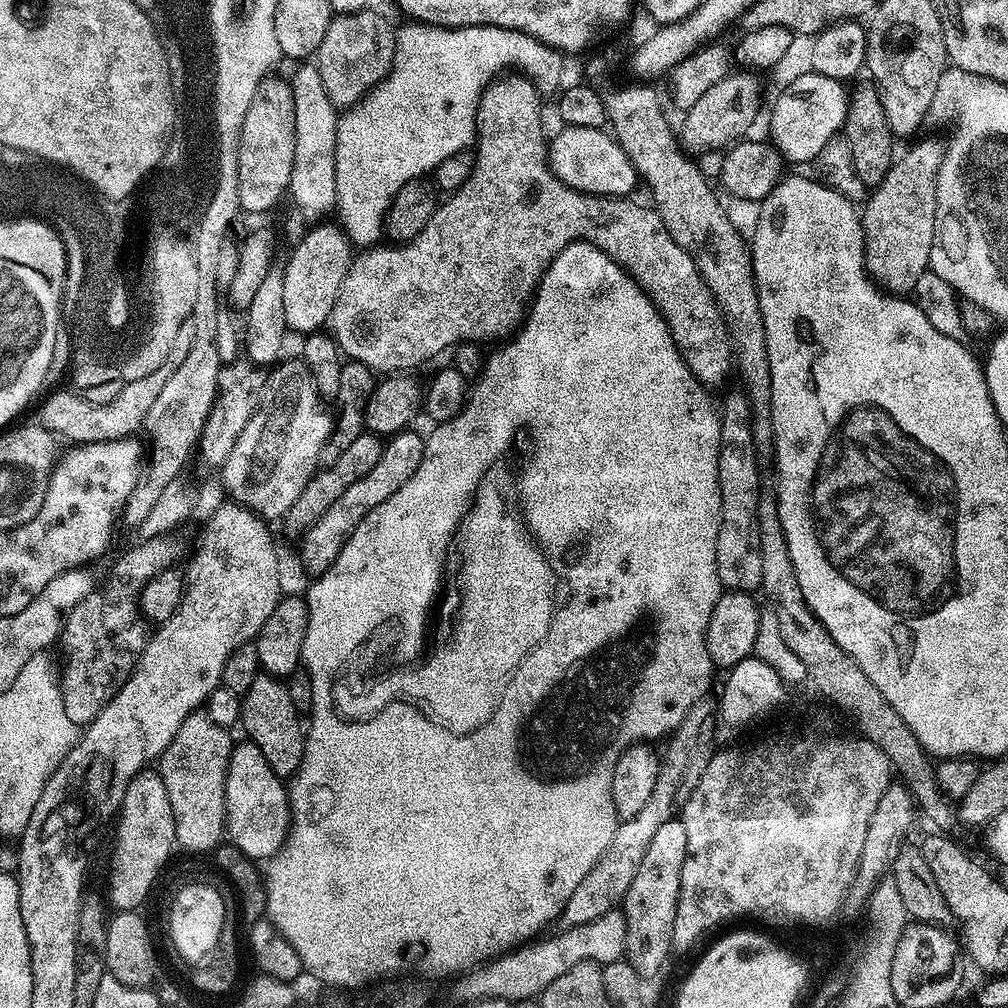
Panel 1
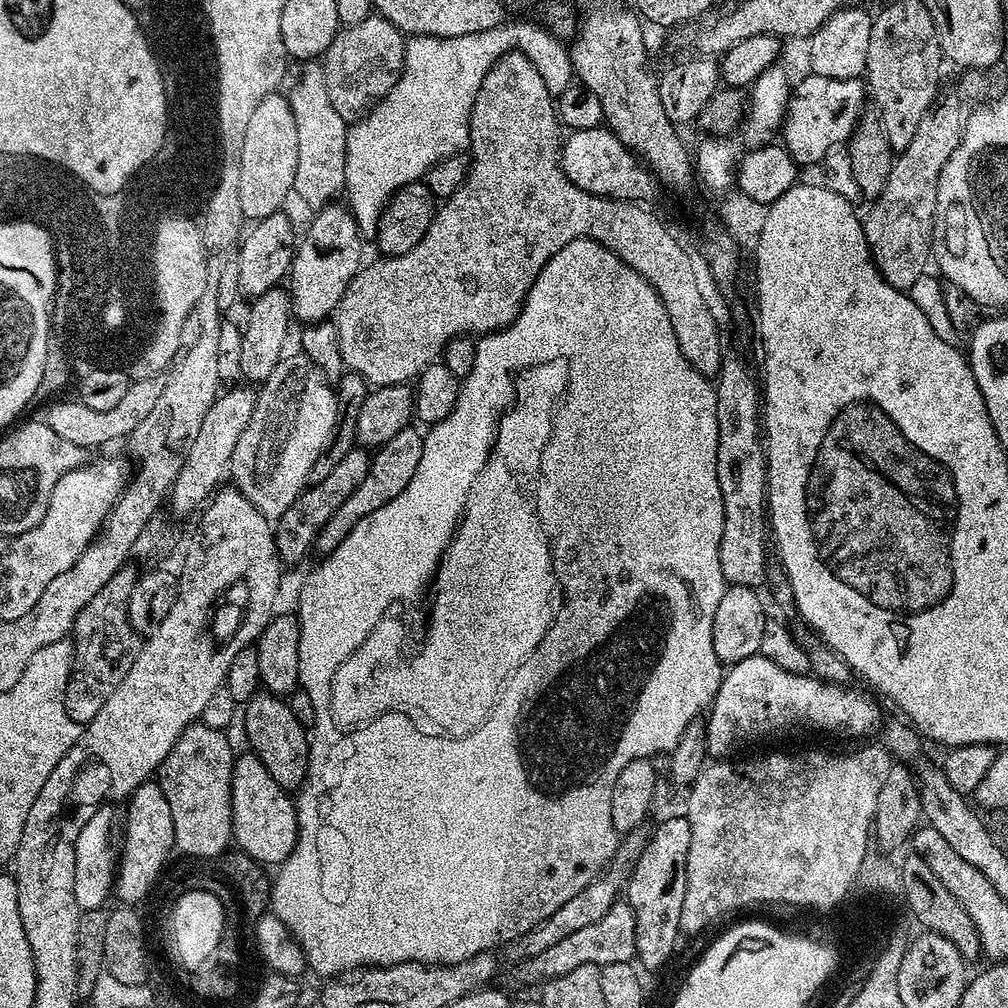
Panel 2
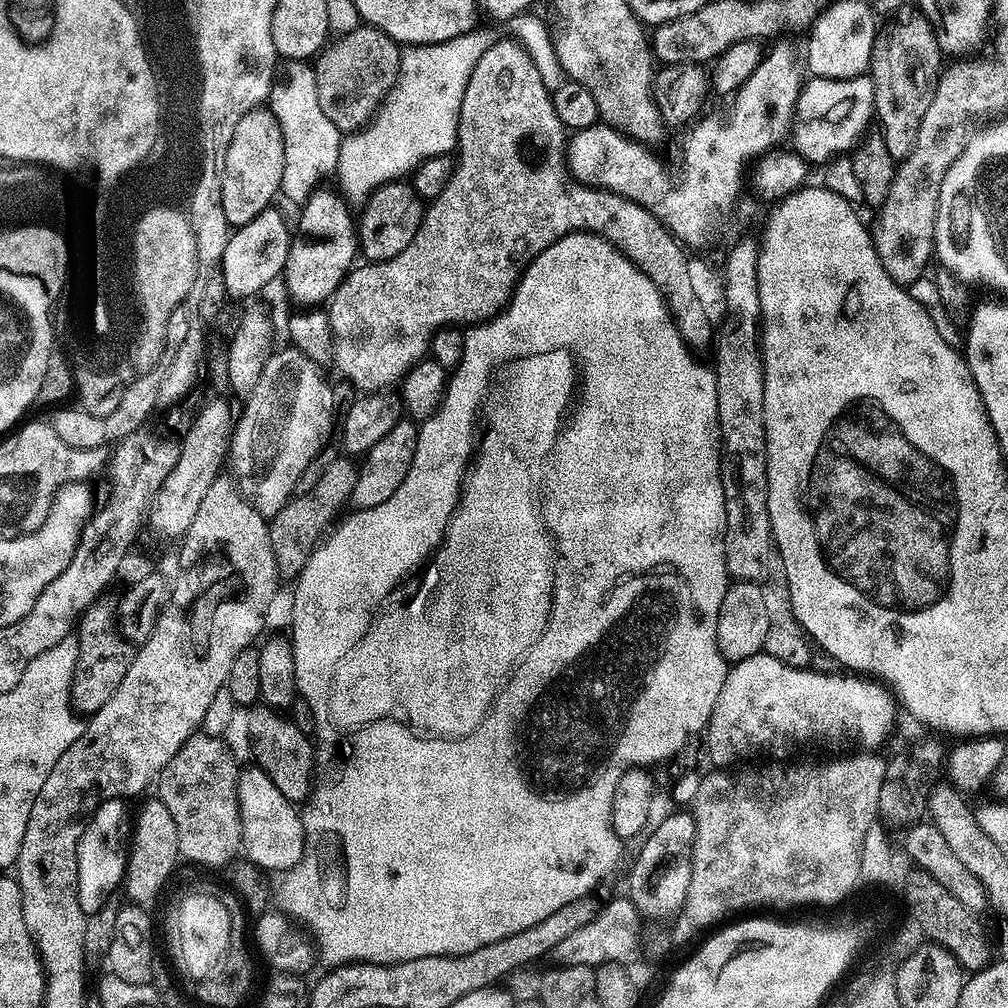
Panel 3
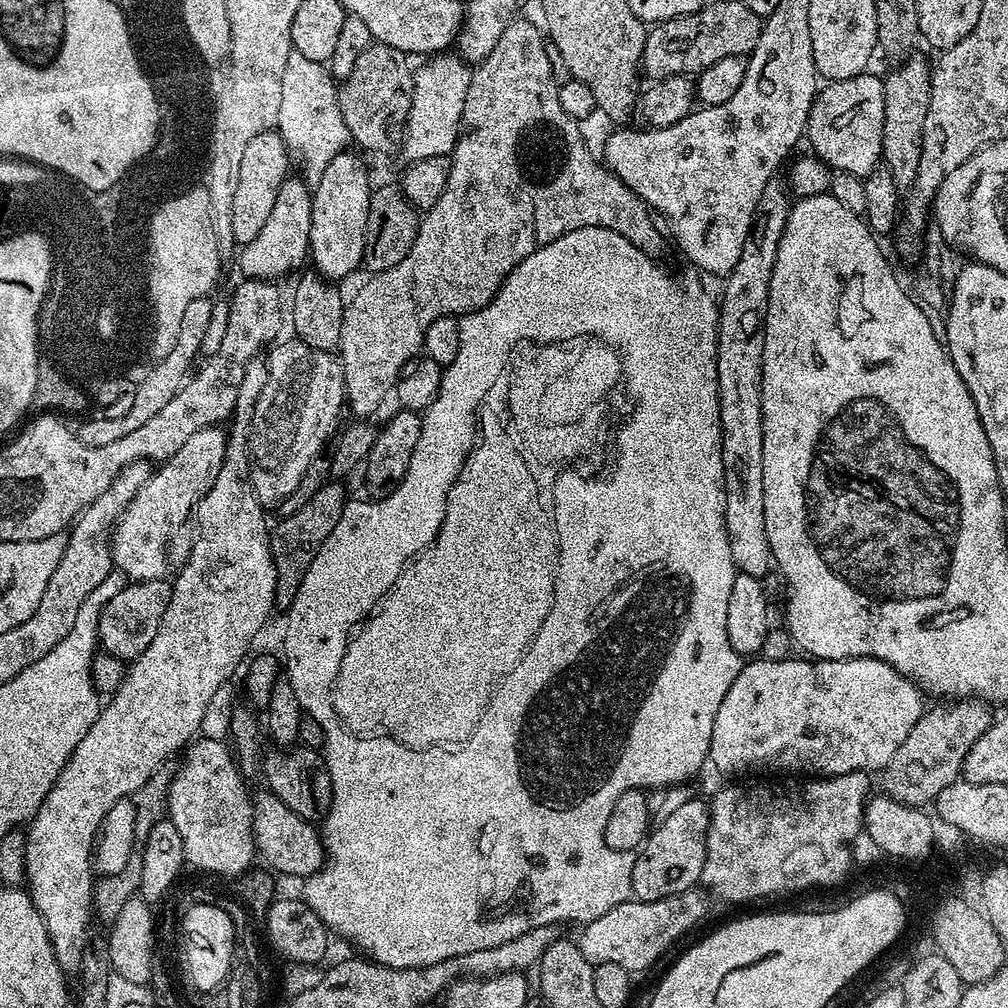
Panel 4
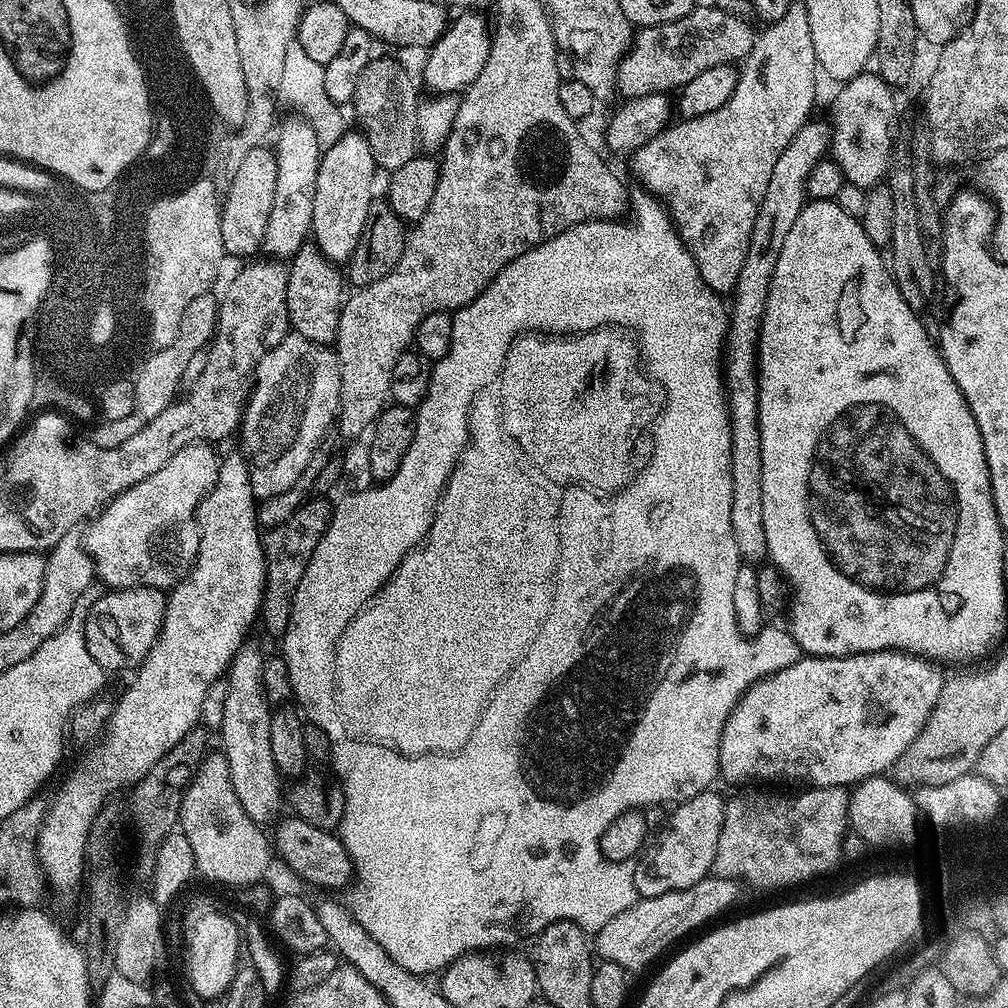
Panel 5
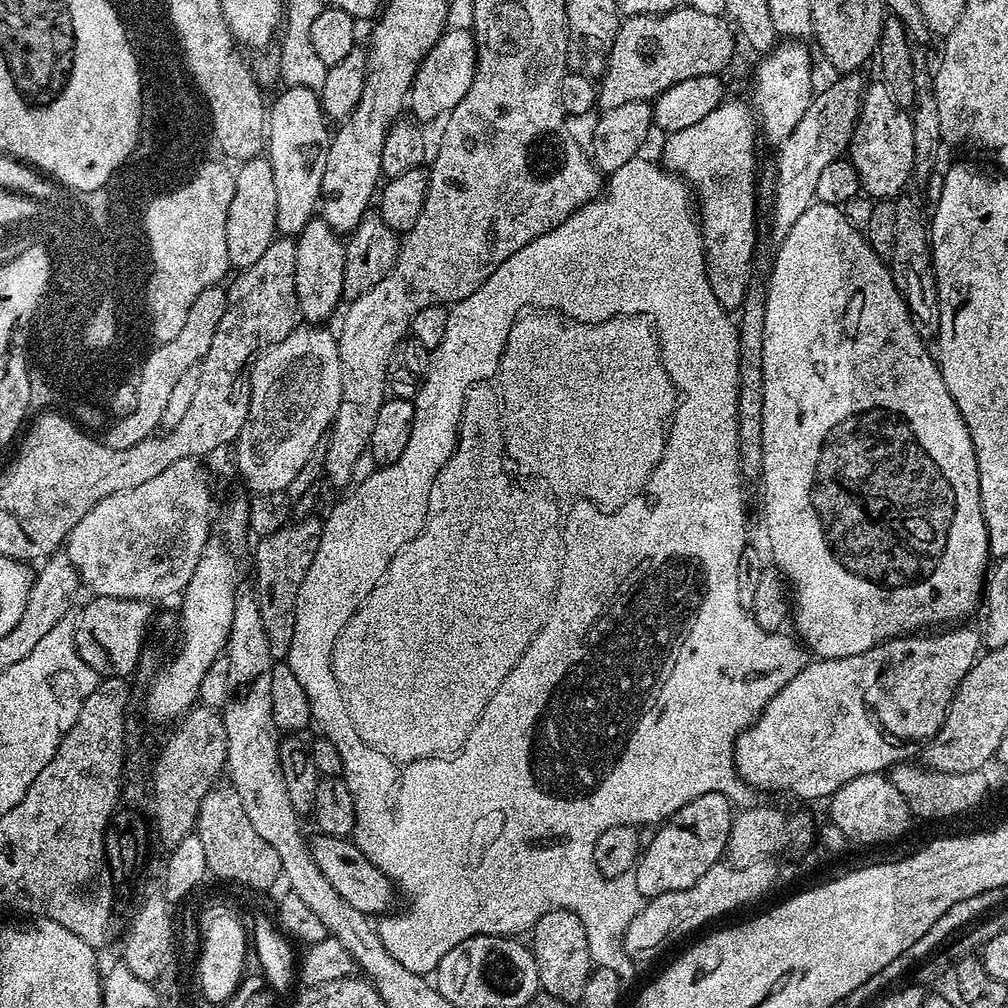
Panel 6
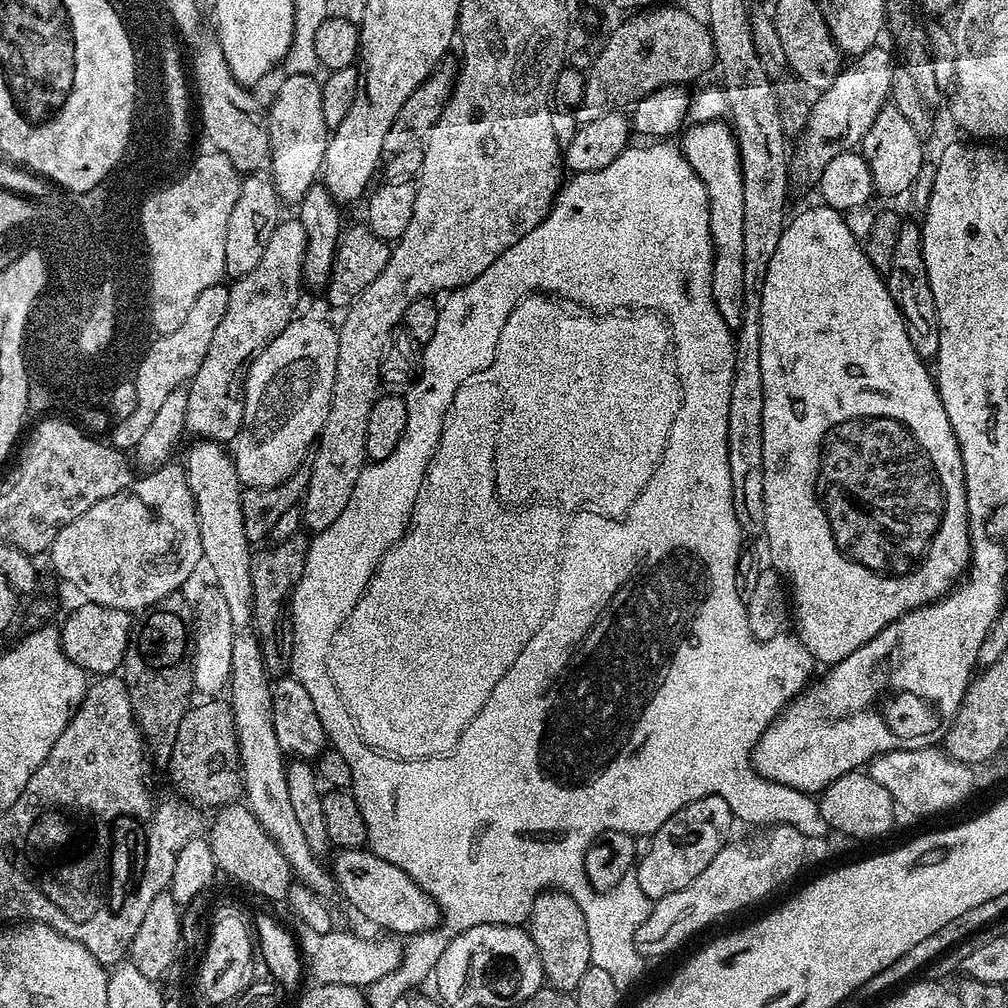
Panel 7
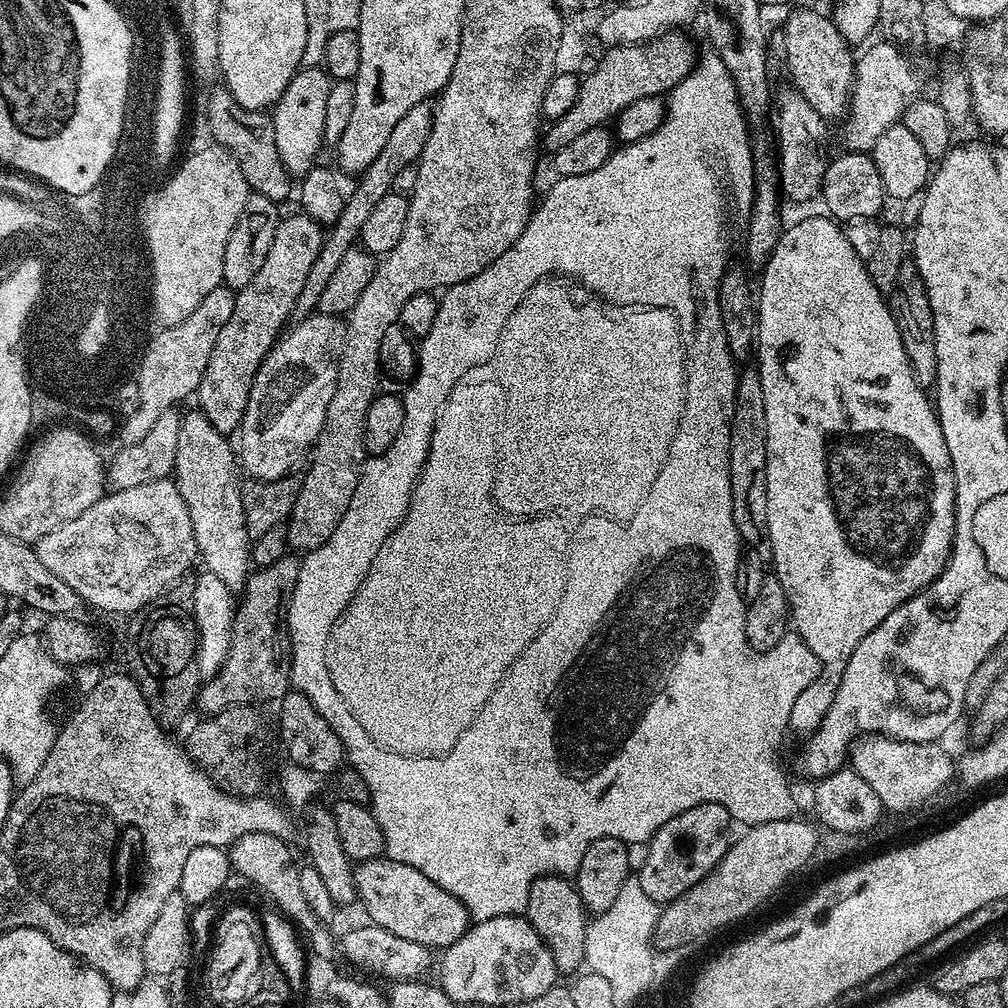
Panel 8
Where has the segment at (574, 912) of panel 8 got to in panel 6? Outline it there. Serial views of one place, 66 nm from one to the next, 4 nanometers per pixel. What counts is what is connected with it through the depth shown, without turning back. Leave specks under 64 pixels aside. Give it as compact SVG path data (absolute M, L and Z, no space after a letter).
M561 908L542 914L531 930L530 947L538 966L538 982L543 995L564 1000L570 1006L582 1001L582 990L586 990L586 978L594 965L590 958L586 926L582 926L578 914Z

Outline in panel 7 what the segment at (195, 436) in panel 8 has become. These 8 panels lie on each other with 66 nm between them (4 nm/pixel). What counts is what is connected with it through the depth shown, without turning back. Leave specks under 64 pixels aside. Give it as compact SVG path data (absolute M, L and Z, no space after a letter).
M214 440L195 441L196 445L188 452L188 457L182 460L184 471L188 473L188 485L194 494L196 513L200 537L202 538L203 563L212 567L212 576L216 579L215 591L226 598L226 606L230 609L230 622L232 623L232 641L230 642L230 678L228 679L227 695L230 697L232 713L234 714L234 726L238 734L238 750L240 751L240 776L244 779L243 799L248 809L258 818L262 830L274 838L274 842L286 858L286 862L292 868L293 877L299 883L305 884L314 894L325 898L337 895L336 879L332 877L327 867L320 865L321 861L310 850L298 818L290 803L290 790L286 790L286 774L288 765L286 754L278 746L278 734L274 734L274 722L272 721L272 686L270 673L260 645L260 637L256 634L256 626L252 622L252 603L254 602L254 586L252 585L252 557L254 548L247 538L243 520L243 502L241 500L242 485L238 478L236 464L232 461L229 449L223 443Z

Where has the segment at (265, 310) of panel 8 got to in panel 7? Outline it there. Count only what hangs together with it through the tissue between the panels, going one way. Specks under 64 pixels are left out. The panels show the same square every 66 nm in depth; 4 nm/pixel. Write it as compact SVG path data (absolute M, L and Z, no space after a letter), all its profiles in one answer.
M299 218L281 219L274 230L262 259L250 274L237 276L231 281L228 293L230 302L226 306L226 315L214 330L214 339L210 341L210 350L206 350L206 358L202 358L202 366L198 366L196 375L187 385L189 401L186 409L185 426L193 437L201 440L214 440L217 442L235 441L238 430L242 426L244 417L244 387L248 371L253 362L286 330L286 326L297 315L296 307L300 304L300 288L305 287L304 259L308 253L308 235Z

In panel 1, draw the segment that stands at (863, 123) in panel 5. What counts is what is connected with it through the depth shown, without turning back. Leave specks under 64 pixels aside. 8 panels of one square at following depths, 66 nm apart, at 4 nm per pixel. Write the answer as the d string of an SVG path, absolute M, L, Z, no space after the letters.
M805 70L801 76L796 76L784 88L784 93L772 104L772 113L768 116L768 128L772 131L771 143L785 161L792 164L804 164L815 160L818 150L826 146L826 142L831 140L845 127L845 120L848 114L849 93L845 90L845 85L832 77L824 77L820 73Z

